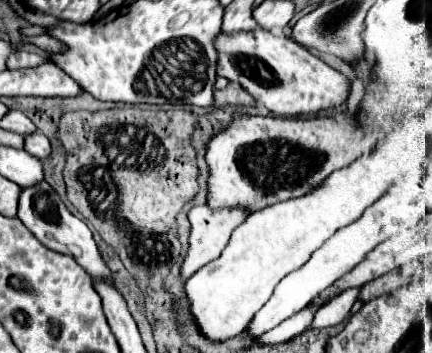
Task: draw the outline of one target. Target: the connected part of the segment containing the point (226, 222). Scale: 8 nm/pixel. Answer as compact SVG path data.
M194 207L188 215L192 223L190 249L182 263L182 275L190 277L208 261L216 259L226 247L232 231L250 215L244 207L228 207L228 211L212 211L210 207Z

